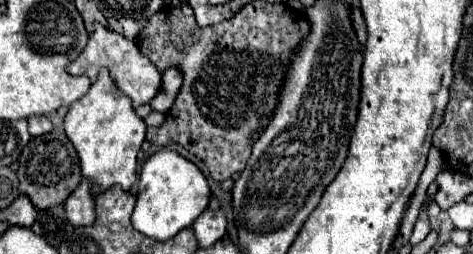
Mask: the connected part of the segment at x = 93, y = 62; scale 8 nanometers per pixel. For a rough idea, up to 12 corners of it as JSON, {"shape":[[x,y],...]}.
{"shape":[[95,25],[71,75],[107,67],[133,107],[161,89],[161,73],[133,39]]}

